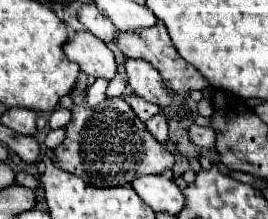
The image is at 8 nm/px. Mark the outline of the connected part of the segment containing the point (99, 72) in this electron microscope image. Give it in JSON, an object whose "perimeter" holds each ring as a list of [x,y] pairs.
{"perimeter":[[[79,31],[63,45],[63,51],[69,61],[79,63],[81,71],[93,77],[113,79],[117,73],[117,63],[111,49],[89,31]]]}

